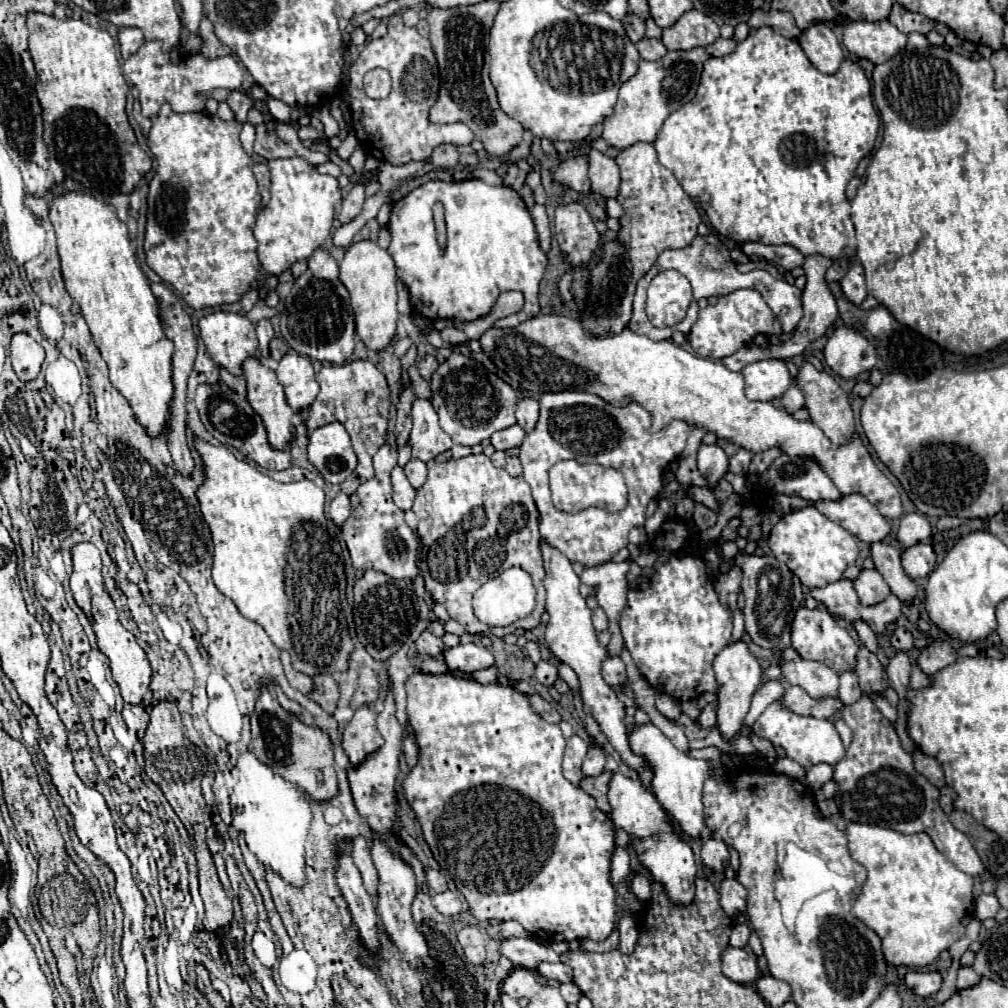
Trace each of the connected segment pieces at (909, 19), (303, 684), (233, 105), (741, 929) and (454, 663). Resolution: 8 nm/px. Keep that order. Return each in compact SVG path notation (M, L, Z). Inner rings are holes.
M893 4L893 10L887 18L891 24L895 24L899 28L899 32L903 34L909 34L909 32L919 32L919 34L927 34L933 30L933 20L929 20L927 16L923 14L911 14L909 10L905 10L901 4Z
M281 650L281 662L283 662L283 670L285 670L285 676L287 676L289 684L293 688L297 688L299 692L309 694L313 690L313 680L307 674L303 674L303 672L299 672L291 666L291 658L289 658L287 650Z
M235 90L235 92L231 92L231 96L227 98L227 104L229 104L229 108L233 110L235 120L237 120L239 124L245 124L245 120L247 120L247 110L253 106L251 98L249 98L245 92Z
M735 924L731 938L729 938L729 946L731 948L743 948L747 944L749 938L749 926L747 924Z
M459 644L457 648L445 648L443 656L449 670L459 670L463 674L473 674L495 662L493 654L485 646L477 644Z

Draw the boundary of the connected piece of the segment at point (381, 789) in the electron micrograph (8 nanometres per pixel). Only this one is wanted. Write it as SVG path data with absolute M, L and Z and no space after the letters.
M391 688L387 690L385 706L377 716L377 726L379 726L379 732L381 732L385 744L377 752L371 752L361 764L349 766L347 776L349 776L349 784L351 784L353 802L359 810L359 814L367 820L367 824L371 826L373 832L387 834L393 830L393 824L397 818L395 816L395 778L399 774L399 754L401 754L401 740L403 740L403 728L395 718L395 702L393 702Z

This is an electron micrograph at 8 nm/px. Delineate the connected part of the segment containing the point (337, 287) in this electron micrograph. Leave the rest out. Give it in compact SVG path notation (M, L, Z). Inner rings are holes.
M317 248L307 260L307 266L307 274L301 274L295 280L293 290L285 298L289 330L293 332L293 340L289 340L289 346L307 358L343 364L353 354L355 346L355 318L349 304L349 292L341 284L339 266L327 250Z

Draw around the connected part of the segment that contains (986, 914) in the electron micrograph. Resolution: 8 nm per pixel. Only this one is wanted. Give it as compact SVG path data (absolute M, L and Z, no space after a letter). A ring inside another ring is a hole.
M981 894L981 896L975 900L975 918L977 918L977 920L993 918L993 916L999 912L999 908L1001 908L1001 906L999 906L995 894Z

